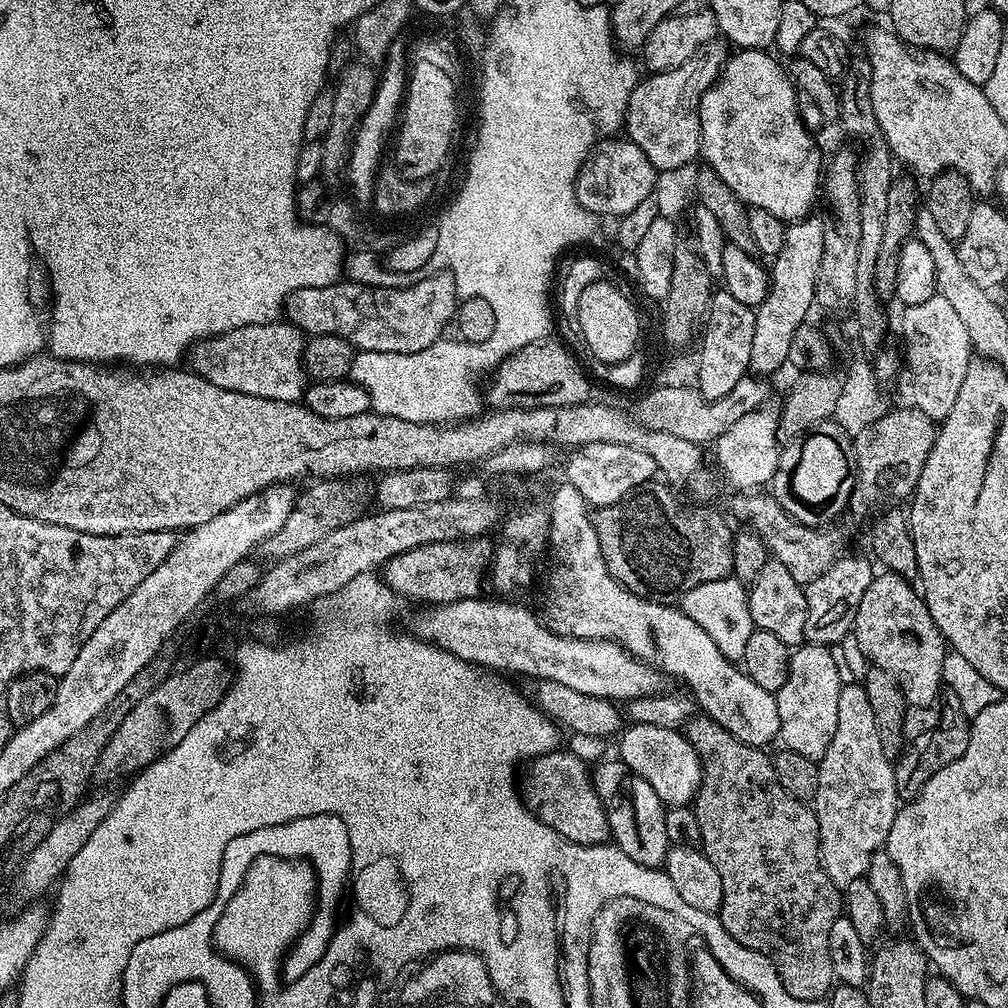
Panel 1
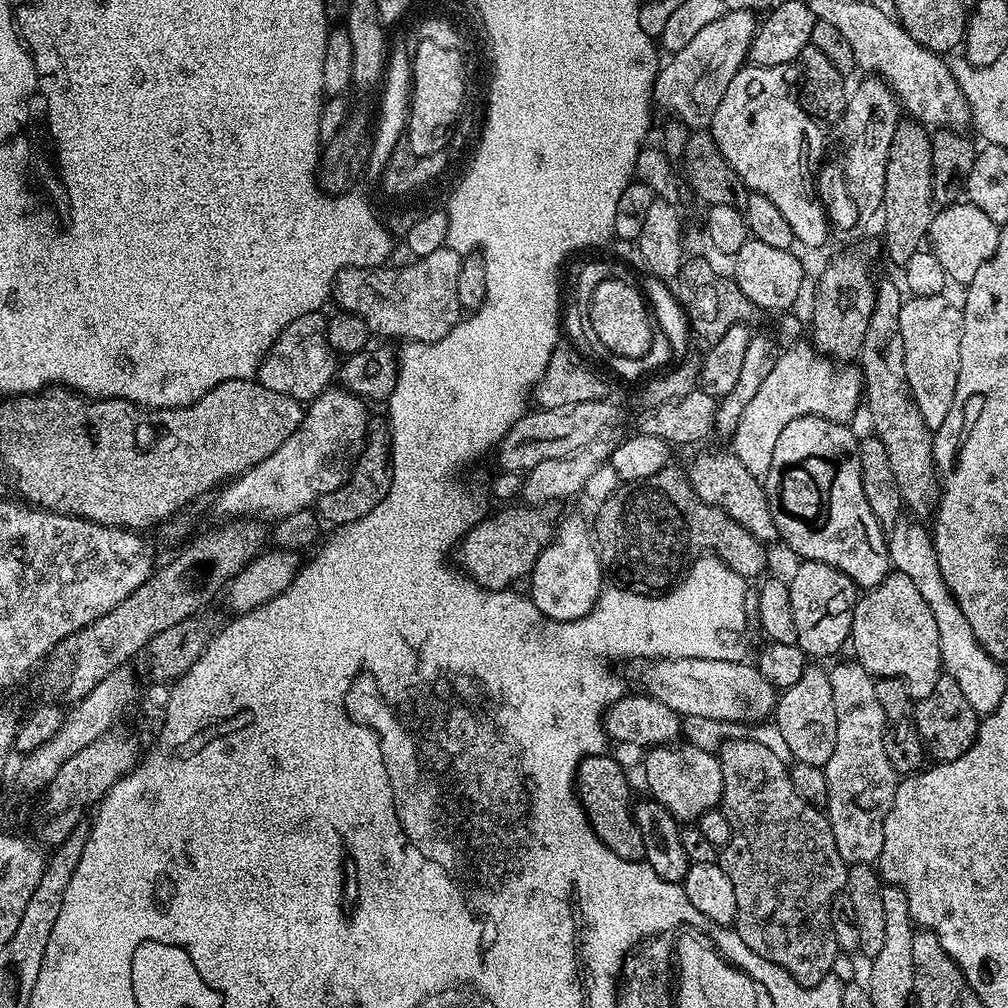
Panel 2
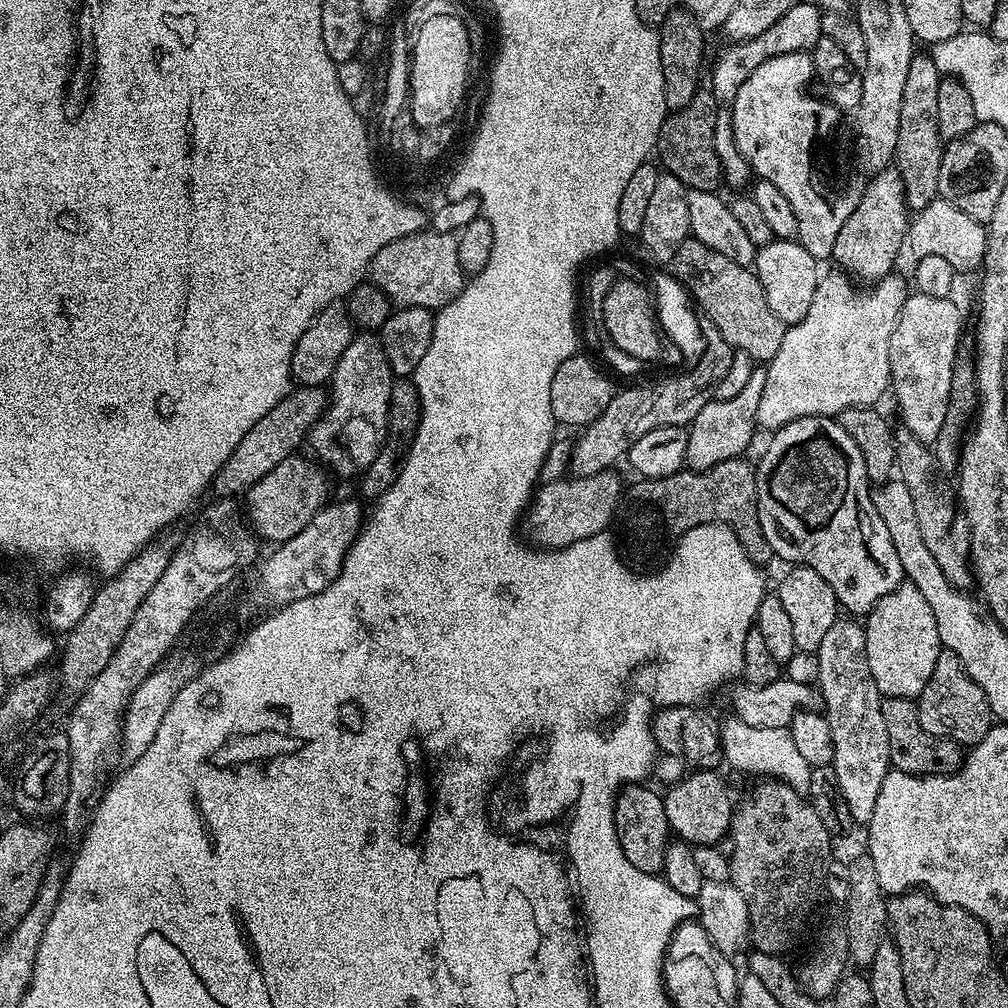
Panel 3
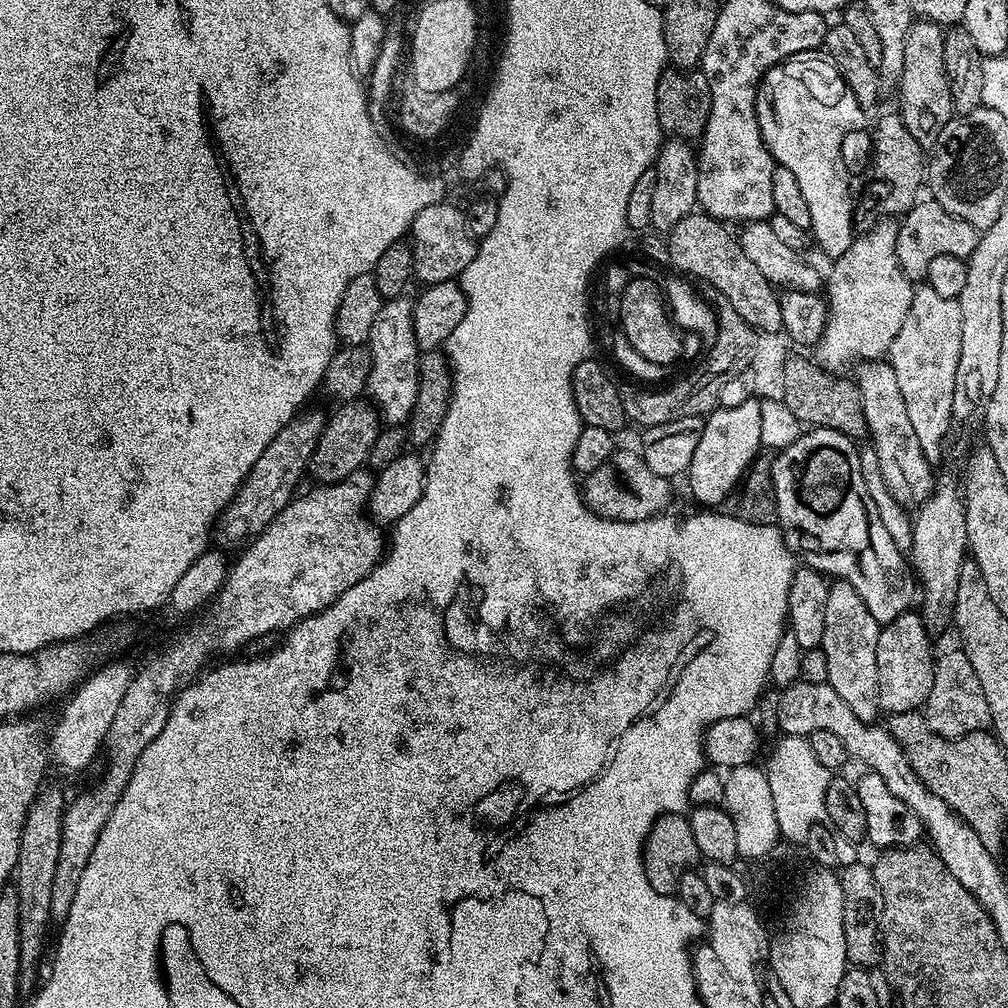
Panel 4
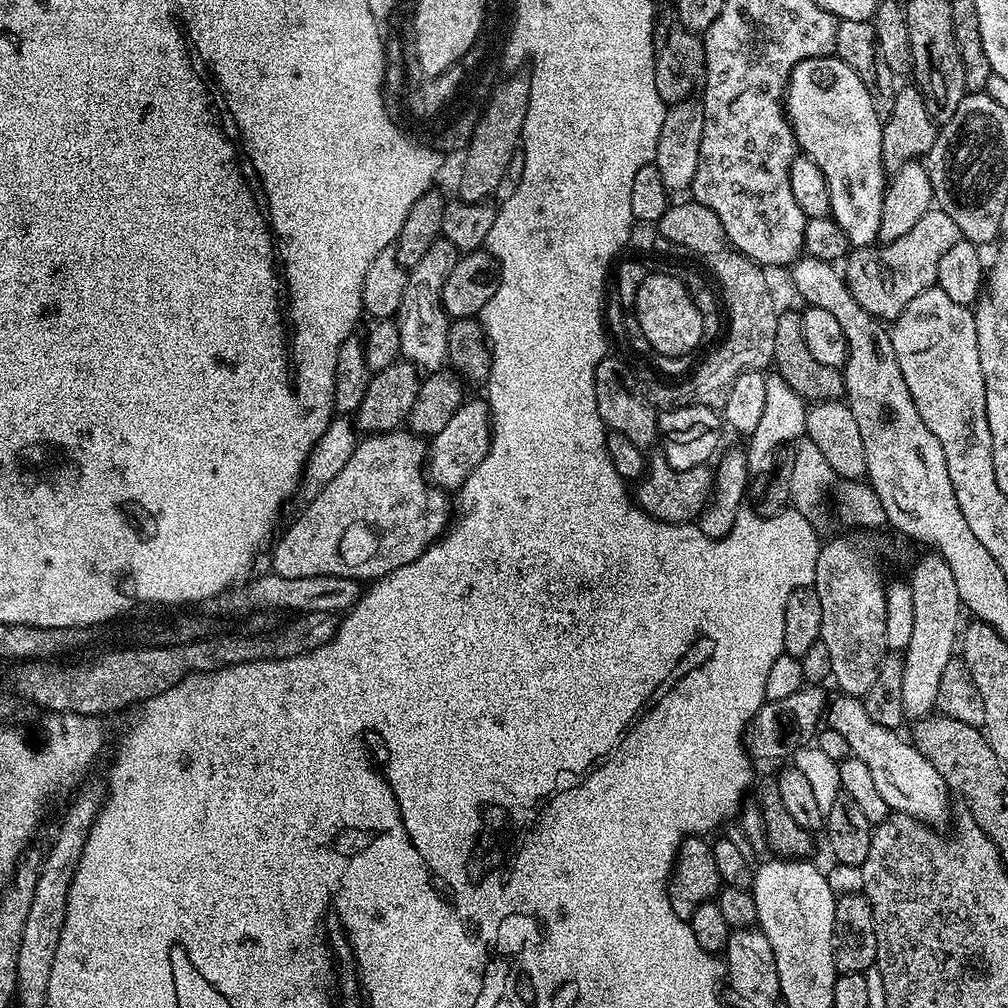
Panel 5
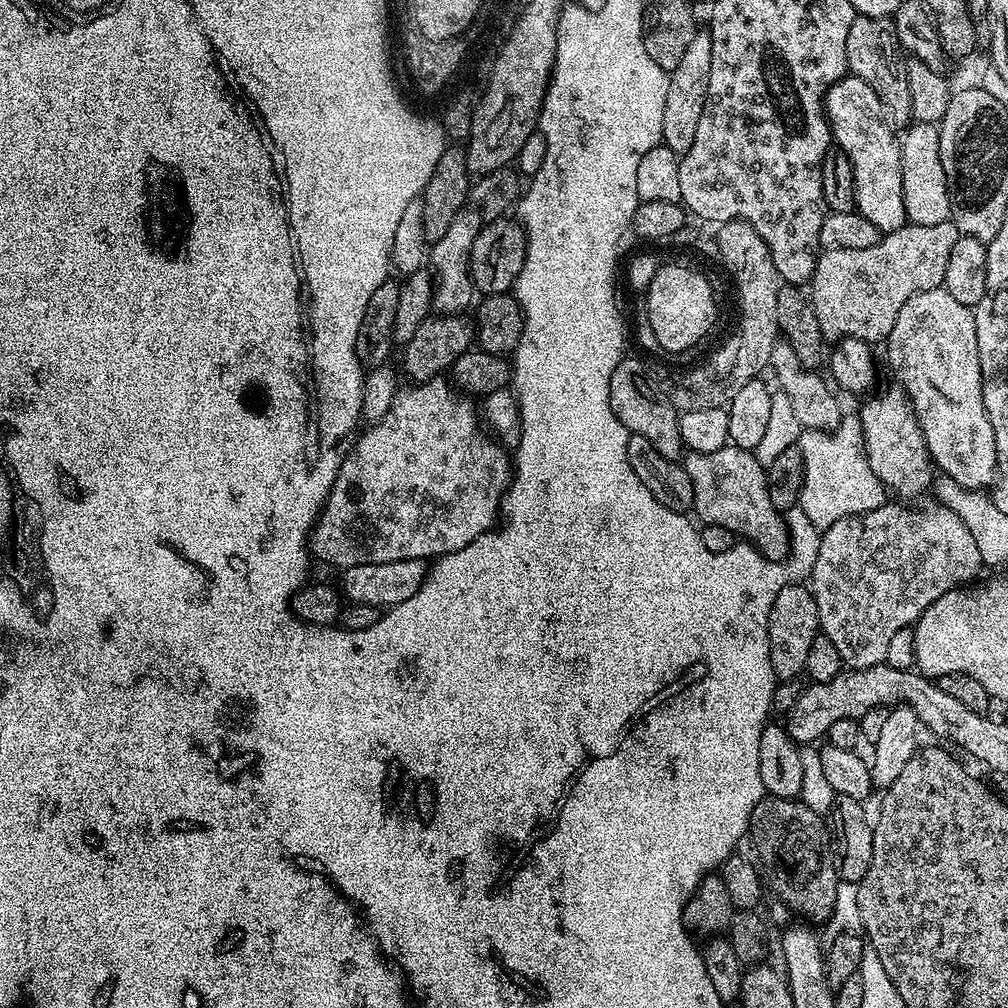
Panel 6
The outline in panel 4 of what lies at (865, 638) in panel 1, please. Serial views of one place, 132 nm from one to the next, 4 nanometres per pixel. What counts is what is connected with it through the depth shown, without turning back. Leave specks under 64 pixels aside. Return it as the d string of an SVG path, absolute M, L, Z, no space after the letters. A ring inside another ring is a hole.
M909 610L894 622L883 625L878 634L878 702L885 713L915 712L923 709L932 685L934 651L923 615Z

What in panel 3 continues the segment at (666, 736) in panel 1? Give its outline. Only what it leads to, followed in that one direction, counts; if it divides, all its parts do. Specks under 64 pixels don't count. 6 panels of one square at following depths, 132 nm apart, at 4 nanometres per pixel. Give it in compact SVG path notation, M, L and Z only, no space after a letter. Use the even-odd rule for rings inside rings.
M692 770L689 773L685 780L678 781L669 792L663 793L668 827L679 839L690 845L719 845L720 839L723 836L725 839L732 827L734 799L732 800L731 794L728 793L719 771Z

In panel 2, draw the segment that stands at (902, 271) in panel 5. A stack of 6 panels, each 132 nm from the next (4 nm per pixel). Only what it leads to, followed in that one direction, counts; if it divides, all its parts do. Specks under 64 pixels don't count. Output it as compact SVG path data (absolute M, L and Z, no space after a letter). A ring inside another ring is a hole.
M957 202L941 207L935 213L928 227L927 243L931 252L942 262L949 281L957 280L960 286L967 286L982 270L984 263L998 250L1001 225L990 219L985 211L967 202Z

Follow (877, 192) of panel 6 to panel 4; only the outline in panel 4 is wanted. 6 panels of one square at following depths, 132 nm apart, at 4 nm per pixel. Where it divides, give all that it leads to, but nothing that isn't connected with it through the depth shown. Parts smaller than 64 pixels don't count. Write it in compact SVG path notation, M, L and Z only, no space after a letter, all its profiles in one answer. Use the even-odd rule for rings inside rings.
M820 54L775 64L756 89L756 117L764 145L779 167L794 174L794 182L798 182L798 190L806 198L806 210L810 210L811 239L816 239L828 258L846 254L854 239L854 200L848 197L844 135L862 127L864 116L865 109L846 86L842 74Z

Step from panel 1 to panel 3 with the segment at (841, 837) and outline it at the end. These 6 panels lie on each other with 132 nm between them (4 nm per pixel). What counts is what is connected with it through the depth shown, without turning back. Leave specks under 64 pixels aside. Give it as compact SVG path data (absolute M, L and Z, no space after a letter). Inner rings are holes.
M837 618L834 626L830 626L830 630L826 630L826 635L822 637L822 646L818 646L816 657L818 688L823 695L823 703L827 705L830 738L834 738L831 765L836 775L836 786L853 821L864 826L874 814L874 798L878 798L878 790L882 790L882 778L886 778L892 759L890 737L886 734L886 722L882 719L879 703L852 704L859 688L870 694L876 692L874 678L870 674L870 662L866 662L863 623L855 624L852 620Z

